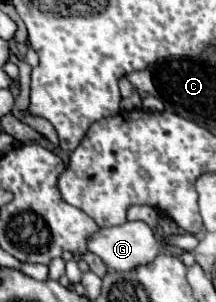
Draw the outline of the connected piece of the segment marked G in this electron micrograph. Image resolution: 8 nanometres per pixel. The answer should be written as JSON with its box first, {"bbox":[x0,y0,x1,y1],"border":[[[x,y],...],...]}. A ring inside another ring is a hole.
{"bbox":[86,222,164,272],"border":[[[124,222],[114,228],[100,228],[86,242],[86,250],[98,256],[108,270],[116,270],[116,272],[132,272],[138,266],[152,262],[162,250],[162,246],[164,244],[154,236],[154,232],[144,222]]]}

